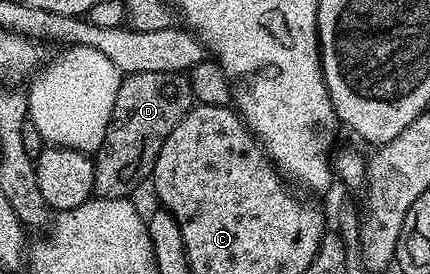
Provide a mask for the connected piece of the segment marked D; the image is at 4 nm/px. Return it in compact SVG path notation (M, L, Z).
M152 72L128 74L122 79L119 94L115 94L115 106L107 134L95 153L93 191L103 200L124 200L132 197L141 179L152 177L155 158L167 142L167 134L183 122L183 118L195 107L188 75L179 72Z

